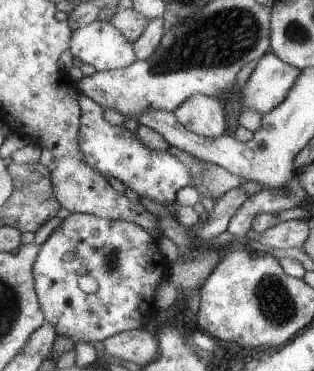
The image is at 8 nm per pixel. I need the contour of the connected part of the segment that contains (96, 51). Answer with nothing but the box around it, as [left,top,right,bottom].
[70,18,138,71]

